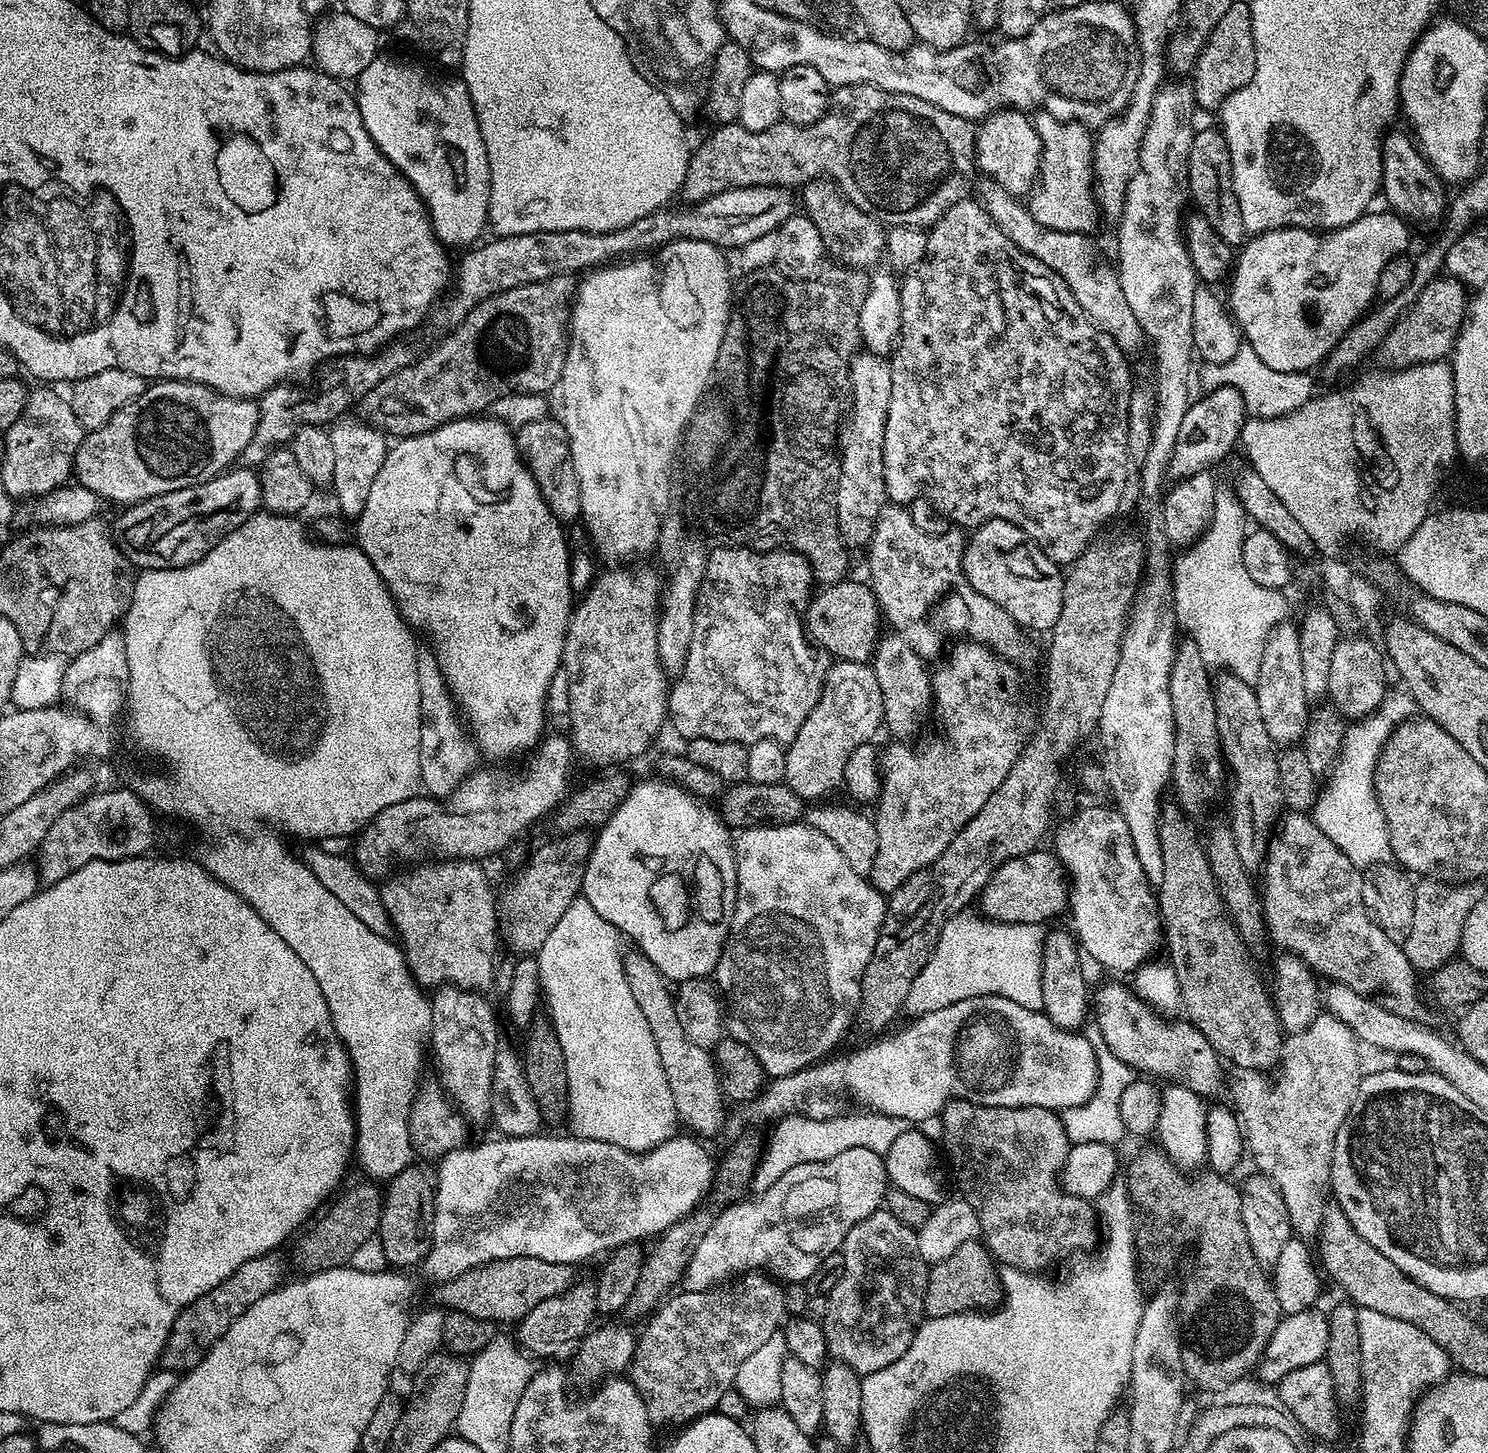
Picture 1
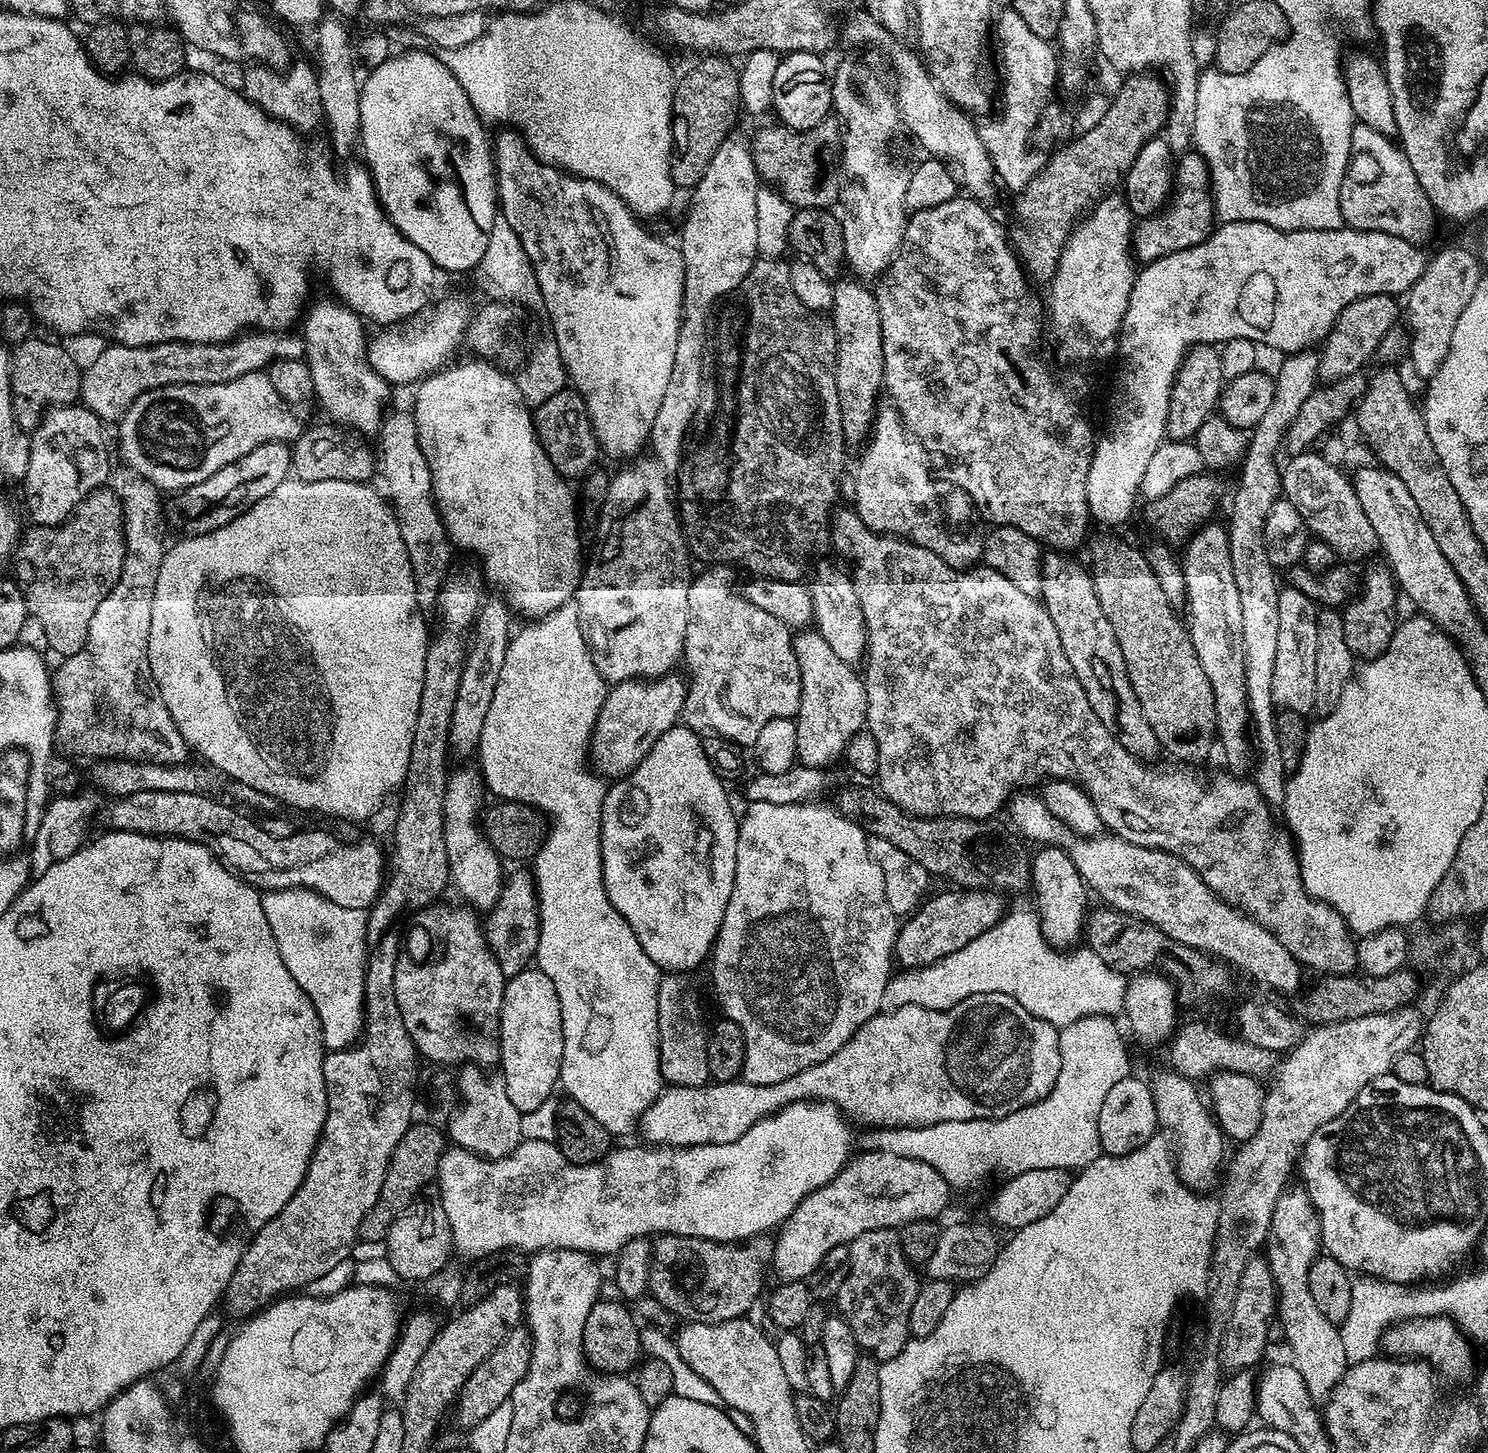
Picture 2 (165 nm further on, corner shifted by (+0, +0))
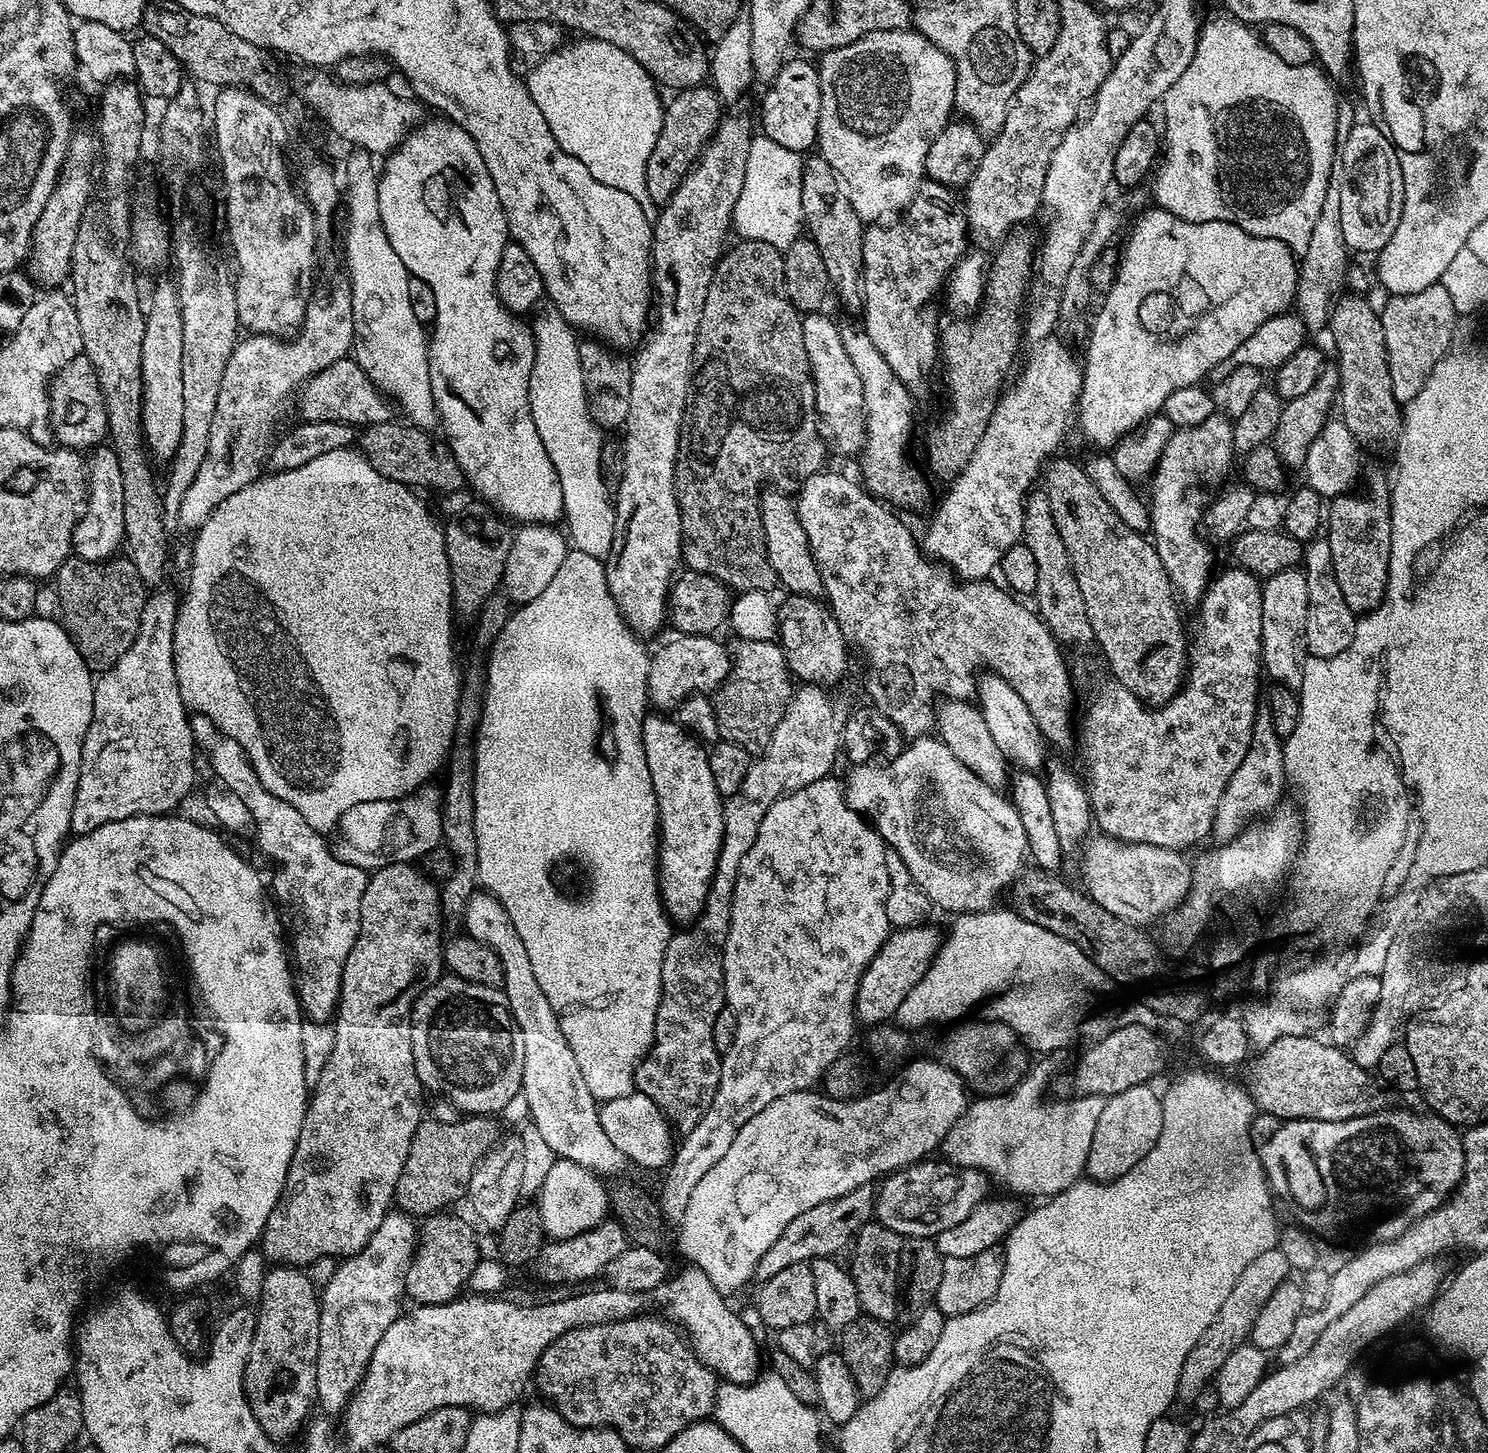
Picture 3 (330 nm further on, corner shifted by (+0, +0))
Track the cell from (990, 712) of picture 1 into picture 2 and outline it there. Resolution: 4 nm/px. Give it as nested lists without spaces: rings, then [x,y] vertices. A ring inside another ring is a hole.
[[[841,507],[839,511],[832,517],[832,527],[830,529],[830,544],[834,549],[837,548],[846,559],[852,560],[852,564],[856,569],[851,569],[850,575],[854,588],[858,594],[858,602],[862,606],[862,618],[866,622],[866,634],[868,635],[868,650],[866,653],[866,659],[862,664],[862,679],[864,681],[864,689],[866,690],[866,731],[872,735],[874,742],[878,742],[878,770],[875,774],[875,779],[880,780],[878,783],[878,791],[888,799],[890,802],[894,802],[900,807],[903,812],[908,813],[910,816],[917,818],[951,818],[957,816],[963,820],[982,820],[987,821],[1000,807],[1002,809],[1009,803],[1010,797],[1017,790],[1027,789],[1030,784],[1039,785],[1045,778],[1051,778],[1053,780],[1069,780],[1069,782],[1077,784],[1089,796],[1090,802],[1094,802],[1094,810],[1098,810],[1098,818],[1101,825],[1111,835],[1117,836],[1120,840],[1130,842],[1134,846],[1146,846],[1147,848],[1157,848],[1163,852],[1169,852],[1174,854],[1182,862],[1186,862],[1186,866],[1190,866],[1196,873],[1202,878],[1202,882],[1206,882],[1206,886],[1214,895],[1219,896],[1220,899],[1225,900],[1233,908],[1237,908],[1238,911],[1243,912],[1245,916],[1248,916],[1254,922],[1261,924],[1266,930],[1270,930],[1274,934],[1274,938],[1278,938],[1278,942],[1282,942],[1282,946],[1286,946],[1286,950],[1290,950],[1290,954],[1295,958],[1300,965],[1305,969],[1313,968],[1316,974],[1327,974],[1330,976],[1347,976],[1357,971],[1358,965],[1356,963],[1356,946],[1357,941],[1354,939],[1354,933],[1348,928],[1348,924],[1342,918],[1342,914],[1338,914],[1338,910],[1334,910],[1324,900],[1317,900],[1316,897],[1311,896],[1310,893],[1304,889],[1304,879],[1300,877],[1300,857],[1296,851],[1296,845],[1293,837],[1290,835],[1287,827],[1279,826],[1276,828],[1276,824],[1272,821],[1273,809],[1270,807],[1267,800],[1260,795],[1259,790],[1254,783],[1247,782],[1243,784],[1239,775],[1233,774],[1227,770],[1221,770],[1214,776],[1210,777],[1208,784],[1200,776],[1195,776],[1195,771],[1185,770],[1180,766],[1172,766],[1176,768],[1152,768],[1151,763],[1139,760],[1134,754],[1130,754],[1130,750],[1126,750],[1126,746],[1122,746],[1122,742],[1118,742],[1114,738],[1114,734],[1106,726],[1102,726],[1102,722],[1098,722],[1098,714],[1094,714],[1094,706],[1090,706],[1090,698],[1086,698],[1086,690],[1082,690],[1082,682],[1078,682],[1078,674],[1074,674],[1074,666],[1070,666],[1070,658],[1066,658],[1066,650],[1062,650],[1062,638],[1058,638],[1058,630],[1054,627],[1054,622],[1050,619],[1050,614],[1044,609],[1043,603],[1039,599],[1033,596],[1027,596],[1022,594],[1022,590],[1018,590],[1018,586],[1014,586],[1014,582],[1010,582],[1010,578],[1006,578],[1002,574],[998,574],[998,570],[989,568],[987,566],[973,566],[965,568],[963,570],[959,568],[952,568],[946,562],[942,562],[942,558],[938,558],[938,554],[934,554],[930,550],[926,550],[922,546],[917,544],[911,544],[908,540],[901,540],[899,536],[885,536],[883,532],[872,532],[870,526],[866,526],[866,522],[862,522],[862,518],[851,507]]]

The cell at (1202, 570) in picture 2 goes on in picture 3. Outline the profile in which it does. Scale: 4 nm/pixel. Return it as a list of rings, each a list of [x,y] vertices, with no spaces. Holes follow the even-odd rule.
[[[1224,414],[1206,418],[1206,422],[1198,422],[1189,428],[1176,428],[1151,477],[1150,536],[1181,601],[1201,600],[1213,579],[1212,552],[1208,549],[1209,541],[1202,535],[1206,500],[1204,502],[1203,494],[1196,488],[1212,488],[1215,484],[1225,483],[1224,475],[1232,464],[1234,446],[1233,421]]]

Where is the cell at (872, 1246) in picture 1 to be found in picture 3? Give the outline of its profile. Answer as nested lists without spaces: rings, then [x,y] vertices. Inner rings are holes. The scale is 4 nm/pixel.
[[[869,1222],[854,1237],[854,1258],[850,1269],[863,1315],[892,1322],[902,1305],[902,1238],[886,1226]]]

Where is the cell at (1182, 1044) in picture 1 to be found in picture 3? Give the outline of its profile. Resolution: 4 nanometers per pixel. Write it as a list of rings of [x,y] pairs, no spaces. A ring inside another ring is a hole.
[[[1380,1106],[1374,1112],[1340,1122],[1280,1120],[1260,1114],[1252,1121],[1252,1141],[1264,1173],[1268,1175],[1268,1187],[1296,1211],[1295,1219],[1304,1228],[1316,1234],[1331,1234],[1352,1223],[1362,1223],[1372,1212],[1372,1188],[1420,1188],[1404,1208],[1408,1218],[1388,1216],[1381,1222],[1379,1235],[1395,1238],[1408,1229],[1410,1221],[1415,1222],[1440,1207],[1464,1181],[1466,1155],[1461,1129],[1440,1116],[1424,1112]]]

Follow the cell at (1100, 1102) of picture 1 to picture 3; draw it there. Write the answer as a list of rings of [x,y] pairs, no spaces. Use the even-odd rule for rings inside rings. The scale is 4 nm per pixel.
[[[1044,1058],[1041,1064],[1033,1063],[1030,1071],[1013,1086],[1007,1094],[981,1095],[973,1099],[968,1109],[950,1126],[942,1145],[943,1159],[958,1168],[977,1168],[985,1176],[1013,1188],[1021,1197],[1057,1196],[1085,1175],[1088,1155],[1094,1142],[1094,1134],[1100,1127],[1100,1115],[1104,1100],[1099,1096],[1073,1095],[1073,1100],[1056,1100],[1053,1104],[1044,1101],[1044,1091],[1052,1076],[1051,1059]]]

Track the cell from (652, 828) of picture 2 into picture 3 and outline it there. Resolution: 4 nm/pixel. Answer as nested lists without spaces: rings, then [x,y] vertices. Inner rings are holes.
[[[645,715],[642,738],[646,750],[646,766],[650,766],[650,774],[656,791],[656,801],[660,807],[658,831],[660,899],[663,901],[665,912],[673,921],[692,919],[695,921],[704,911],[710,882],[714,878],[714,866],[718,862],[718,850],[722,846],[724,800],[720,795],[718,786],[714,786],[714,778],[710,774],[708,748],[696,736],[687,731],[683,725],[677,723],[671,715]]]

